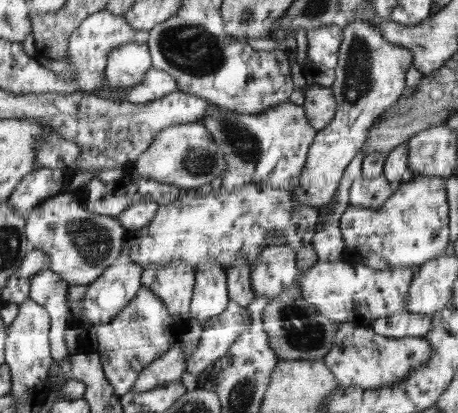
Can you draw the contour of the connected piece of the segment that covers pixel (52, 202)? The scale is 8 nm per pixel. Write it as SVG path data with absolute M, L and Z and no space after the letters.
M63 191L61 194L50 197L39 204L34 210L26 216L27 218L27 236L30 248L41 250L50 255L50 270L59 274L68 286L93 284L100 276L105 273L113 263L120 257L121 243L125 237L125 229L121 227L117 217L109 215L97 215L81 207L73 199L74 194L70 191Z

